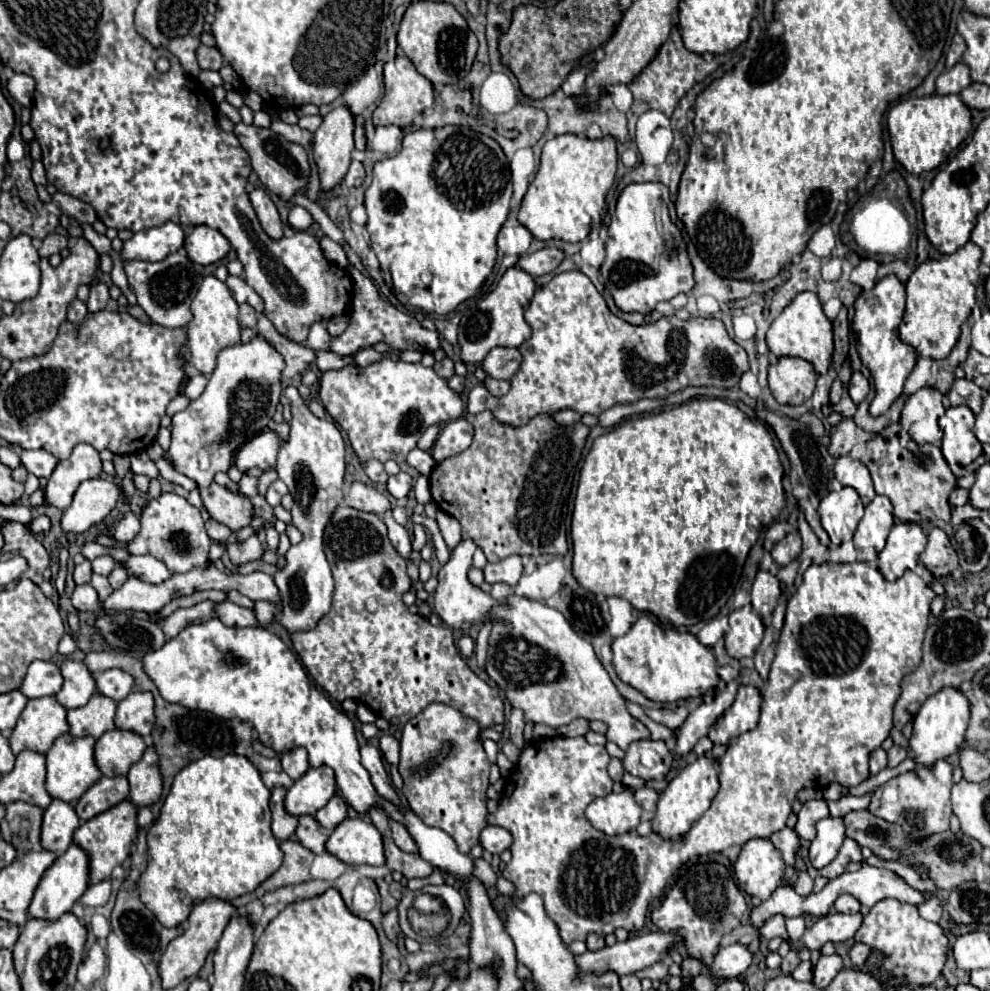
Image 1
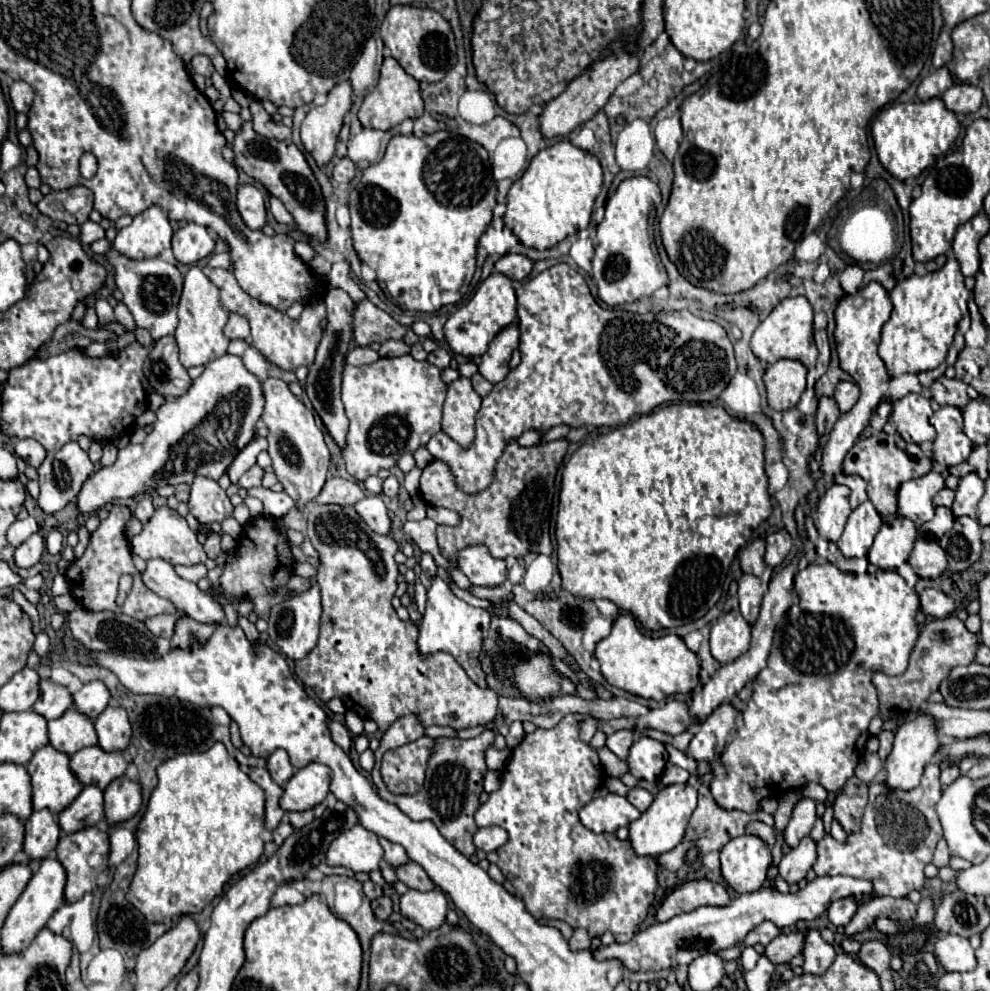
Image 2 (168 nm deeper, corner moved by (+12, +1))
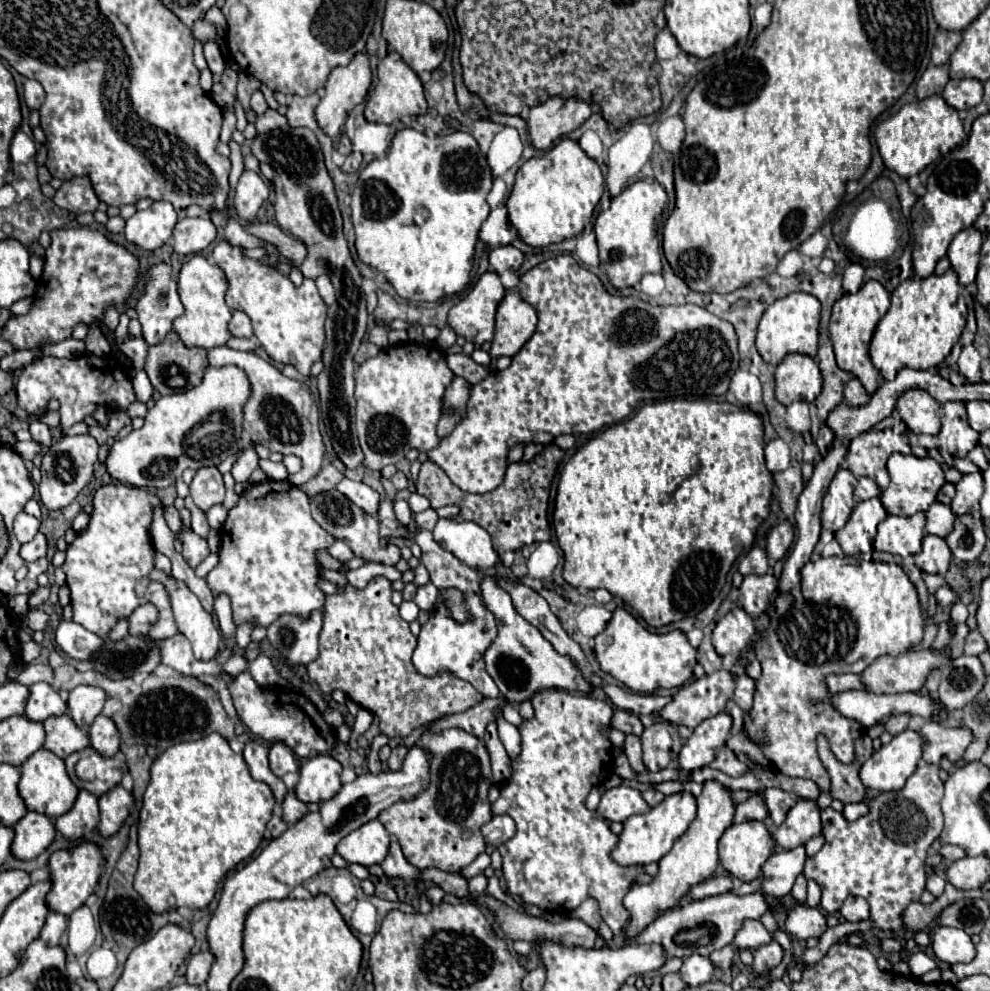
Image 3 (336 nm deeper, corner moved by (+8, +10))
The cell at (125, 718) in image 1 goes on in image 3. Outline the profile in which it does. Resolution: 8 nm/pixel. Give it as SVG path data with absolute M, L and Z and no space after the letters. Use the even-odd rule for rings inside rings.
M98 715L90 727L90 745L104 757L114 757L120 747L120 737L114 721L106 715Z

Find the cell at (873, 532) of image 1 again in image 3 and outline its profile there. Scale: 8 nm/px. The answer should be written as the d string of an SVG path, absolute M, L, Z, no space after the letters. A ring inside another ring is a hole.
M868 499L854 507L844 529L836 531L834 537L840 543L844 555L864 555L872 551L878 523L886 517L886 509L880 499Z

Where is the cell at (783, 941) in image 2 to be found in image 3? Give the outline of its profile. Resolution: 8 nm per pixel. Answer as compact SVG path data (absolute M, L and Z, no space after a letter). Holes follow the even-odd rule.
M772 941L768 945L762 945L760 949L754 951L754 963L752 969L756 975L766 975L770 973L774 967L778 967L778 963L782 961L782 947Z

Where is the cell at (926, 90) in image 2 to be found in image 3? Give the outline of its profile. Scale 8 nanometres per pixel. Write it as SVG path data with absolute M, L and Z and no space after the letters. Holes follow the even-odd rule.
M930 65L924 75L918 79L916 83L916 97L918 99L926 99L930 95L940 95L944 85L948 83L948 65Z

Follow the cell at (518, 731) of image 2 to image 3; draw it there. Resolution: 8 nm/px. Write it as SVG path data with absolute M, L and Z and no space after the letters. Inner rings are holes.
M506 703L503 708L503 717L509 723L512 723L516 727L522 724L523 718L520 716L519 712L510 703Z

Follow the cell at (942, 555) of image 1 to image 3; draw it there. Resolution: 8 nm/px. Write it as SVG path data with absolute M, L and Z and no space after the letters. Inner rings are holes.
M926 535L922 539L922 551L914 555L916 567L924 573L938 573L944 575L952 561L952 553L942 537Z

